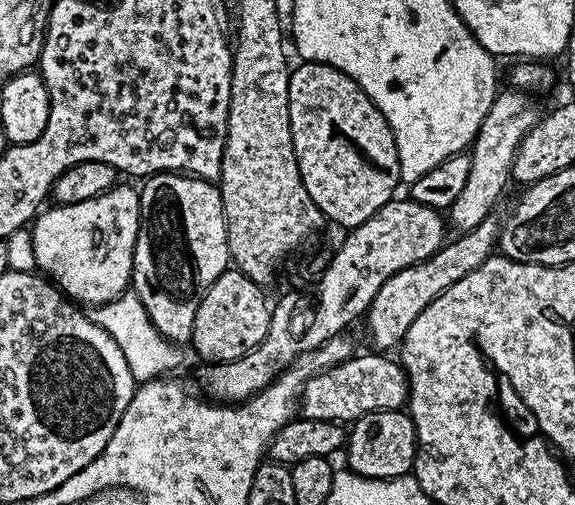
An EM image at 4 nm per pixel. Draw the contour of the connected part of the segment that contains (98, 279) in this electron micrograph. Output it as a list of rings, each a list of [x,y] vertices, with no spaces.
[[[119,184],[92,200],[67,206],[55,205],[54,210],[47,209],[39,213],[33,219],[30,230],[35,267],[53,282],[65,297],[78,304],[87,302],[87,307],[90,308],[102,306],[127,293],[134,272],[134,249],[138,235],[138,195],[139,191],[135,187],[133,190],[130,186]]]

